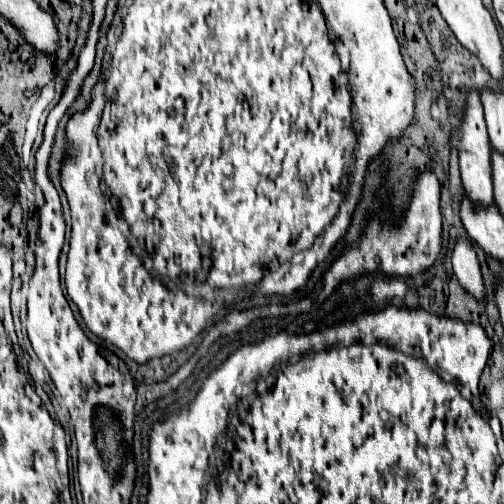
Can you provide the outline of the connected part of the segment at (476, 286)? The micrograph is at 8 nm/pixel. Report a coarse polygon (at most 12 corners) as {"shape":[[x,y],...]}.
{"shape":[[464,238],[452,250],[464,292],[486,304],[488,290],[476,252]]}

